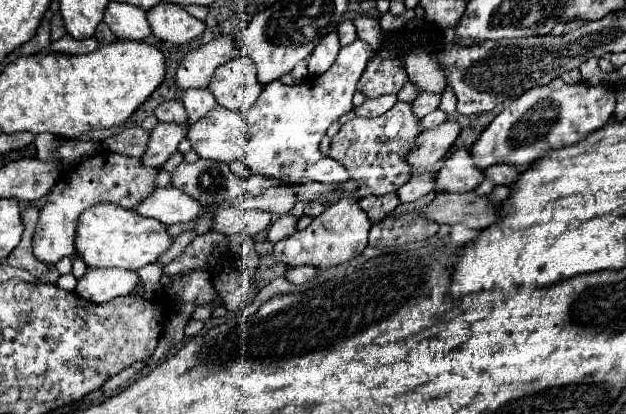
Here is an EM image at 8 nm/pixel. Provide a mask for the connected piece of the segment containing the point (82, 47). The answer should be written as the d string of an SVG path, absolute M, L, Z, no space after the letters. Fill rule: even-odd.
M64 36L56 42L50 44L52 52L62 52L62 54L86 54L92 52L94 48L98 48L100 42L92 36L92 38L84 38L84 40L76 40L72 36Z

